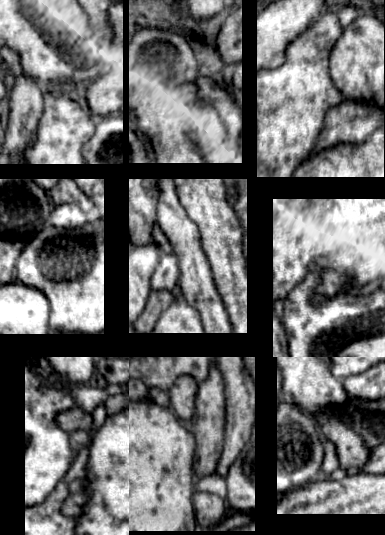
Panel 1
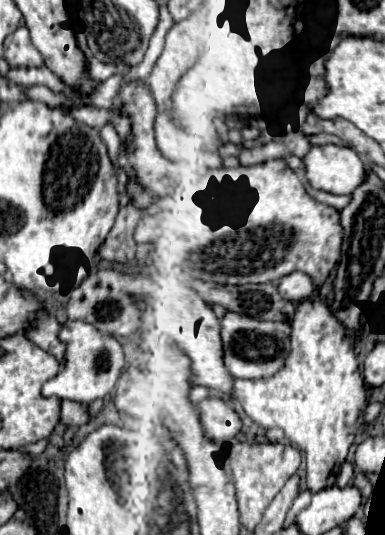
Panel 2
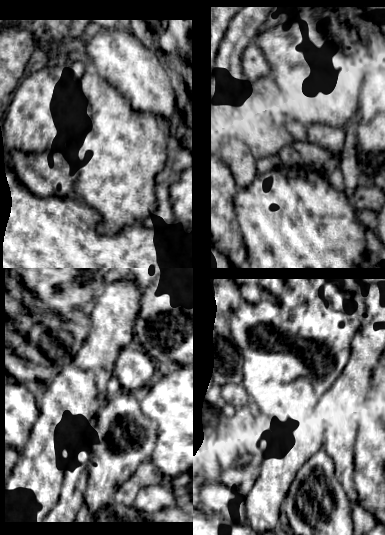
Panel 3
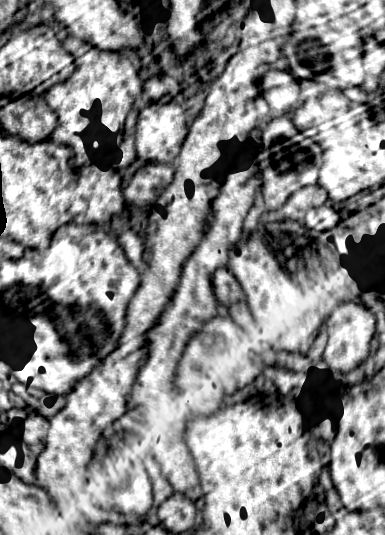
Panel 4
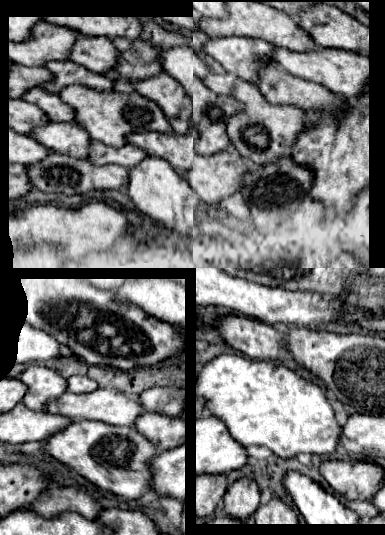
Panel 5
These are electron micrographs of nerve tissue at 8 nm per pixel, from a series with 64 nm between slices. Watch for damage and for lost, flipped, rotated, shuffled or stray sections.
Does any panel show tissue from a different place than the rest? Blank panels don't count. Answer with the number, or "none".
5

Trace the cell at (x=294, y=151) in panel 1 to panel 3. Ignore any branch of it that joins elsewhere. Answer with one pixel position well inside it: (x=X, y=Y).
(x=117, y=159)

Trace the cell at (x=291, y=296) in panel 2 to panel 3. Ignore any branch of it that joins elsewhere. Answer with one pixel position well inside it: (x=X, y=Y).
(x=152, y=498)

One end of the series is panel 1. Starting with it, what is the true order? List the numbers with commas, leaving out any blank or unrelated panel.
1, 3, 4, 2

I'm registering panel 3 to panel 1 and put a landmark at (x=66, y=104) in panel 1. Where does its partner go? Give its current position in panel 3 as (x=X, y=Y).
(x=174, y=387)

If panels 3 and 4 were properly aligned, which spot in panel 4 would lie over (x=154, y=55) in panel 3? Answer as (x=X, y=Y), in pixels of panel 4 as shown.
(x=133, y=9)

